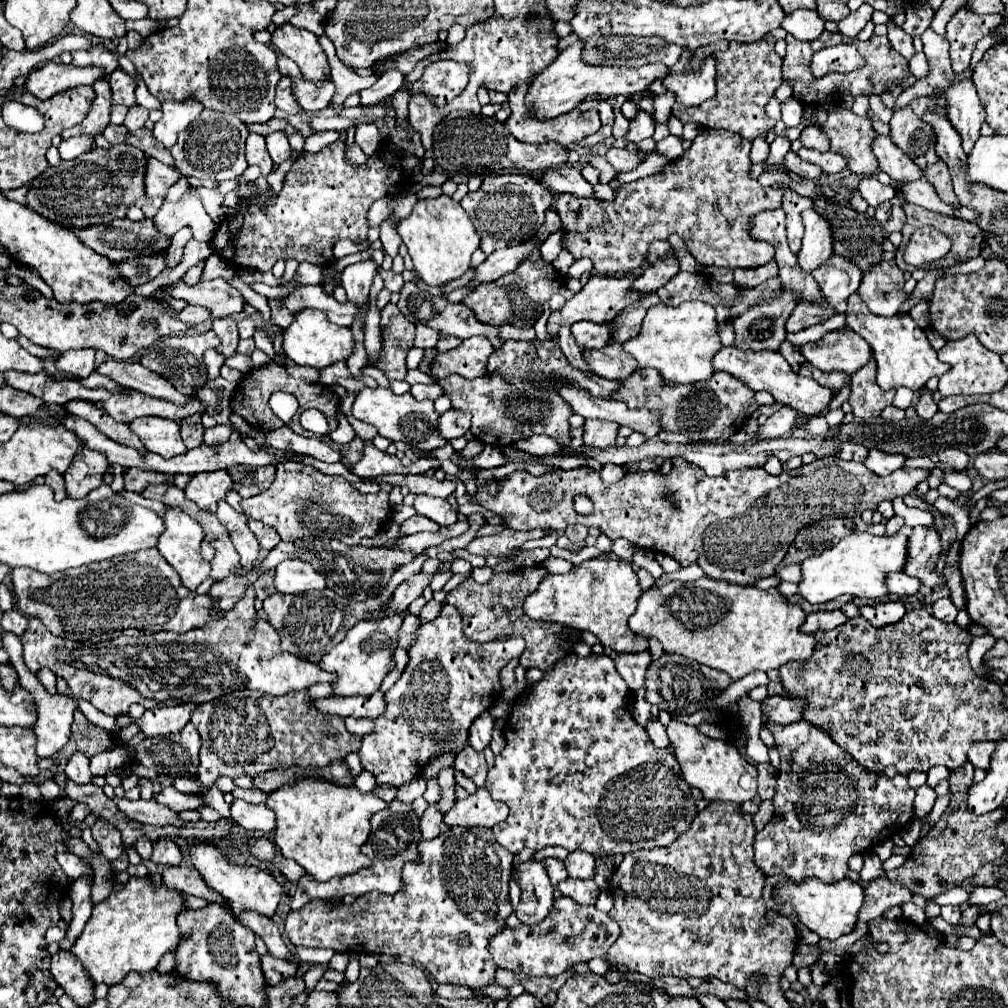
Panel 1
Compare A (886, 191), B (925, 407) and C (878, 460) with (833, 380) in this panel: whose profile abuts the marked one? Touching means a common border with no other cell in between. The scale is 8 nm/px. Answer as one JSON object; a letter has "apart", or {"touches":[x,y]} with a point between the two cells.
{"A":"apart","B":"apart","C":"apart"}

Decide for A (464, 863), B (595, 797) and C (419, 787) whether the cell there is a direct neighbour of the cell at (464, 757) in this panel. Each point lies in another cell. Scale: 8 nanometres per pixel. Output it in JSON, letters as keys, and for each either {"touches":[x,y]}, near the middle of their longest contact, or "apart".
{"A":"apart","B":{"touches":[486,777]},"C":"apart"}

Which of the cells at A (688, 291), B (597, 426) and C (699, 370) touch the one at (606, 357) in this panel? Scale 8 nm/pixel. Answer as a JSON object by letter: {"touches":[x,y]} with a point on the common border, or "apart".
{"A":"apart","B":"apart","C":{"touches":[630,354]}}

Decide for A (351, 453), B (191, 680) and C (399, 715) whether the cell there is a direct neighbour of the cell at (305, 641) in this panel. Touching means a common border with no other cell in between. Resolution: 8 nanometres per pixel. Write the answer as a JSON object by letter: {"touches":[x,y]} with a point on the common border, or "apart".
{"A":"apart","B":{"touches":[286,650]},"C":"apart"}

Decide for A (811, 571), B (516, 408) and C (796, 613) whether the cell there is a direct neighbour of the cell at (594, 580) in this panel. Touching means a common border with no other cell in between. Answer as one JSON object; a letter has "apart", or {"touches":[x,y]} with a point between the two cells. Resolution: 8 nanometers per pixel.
{"A":"apart","B":"apart","C":{"touches":[631,615]}}

